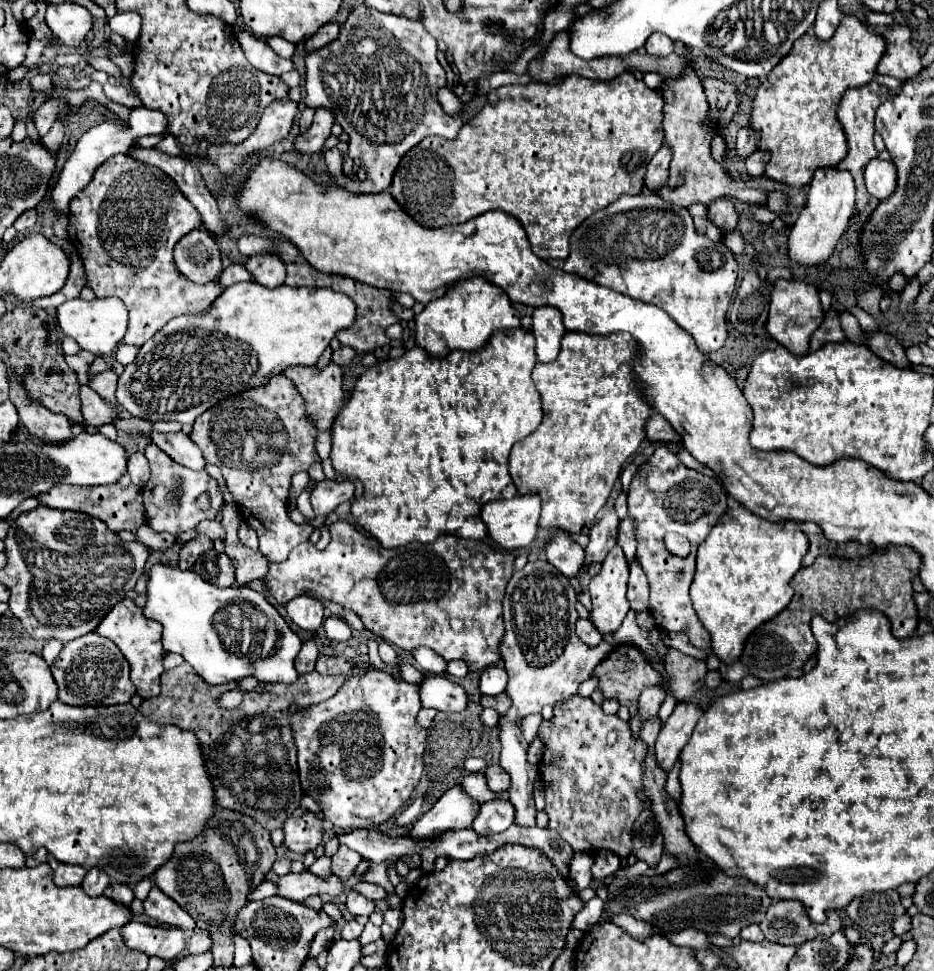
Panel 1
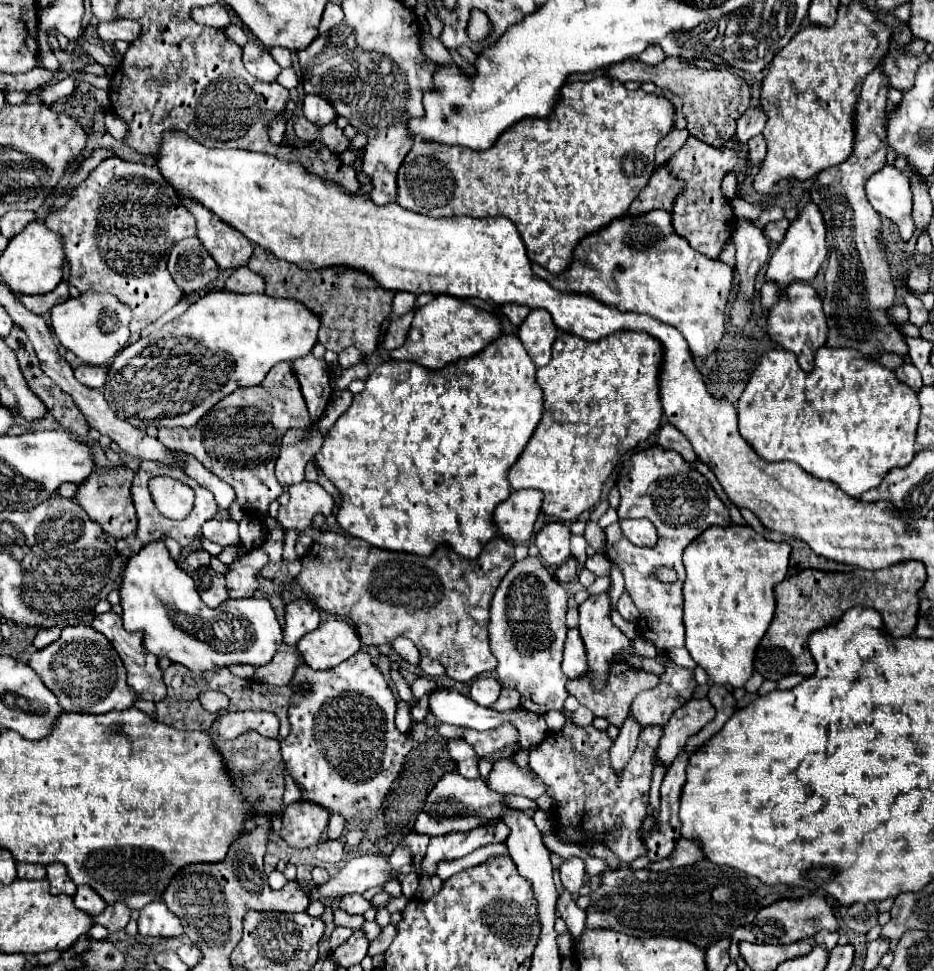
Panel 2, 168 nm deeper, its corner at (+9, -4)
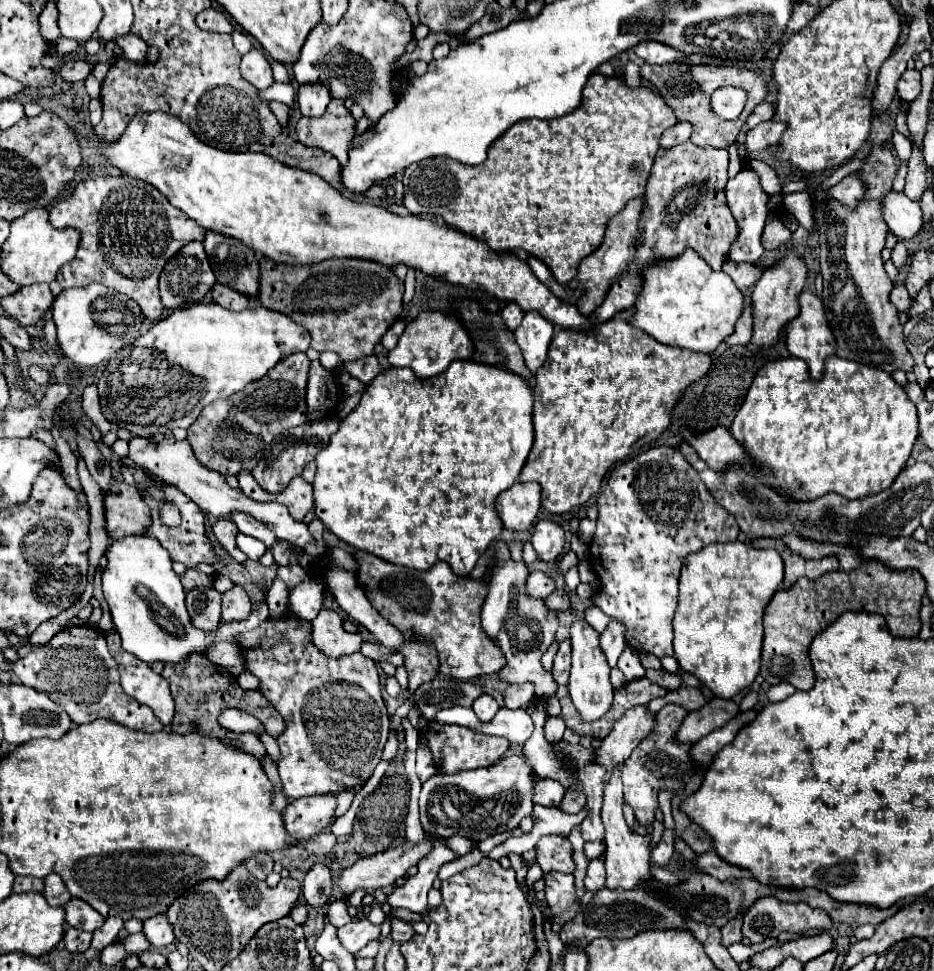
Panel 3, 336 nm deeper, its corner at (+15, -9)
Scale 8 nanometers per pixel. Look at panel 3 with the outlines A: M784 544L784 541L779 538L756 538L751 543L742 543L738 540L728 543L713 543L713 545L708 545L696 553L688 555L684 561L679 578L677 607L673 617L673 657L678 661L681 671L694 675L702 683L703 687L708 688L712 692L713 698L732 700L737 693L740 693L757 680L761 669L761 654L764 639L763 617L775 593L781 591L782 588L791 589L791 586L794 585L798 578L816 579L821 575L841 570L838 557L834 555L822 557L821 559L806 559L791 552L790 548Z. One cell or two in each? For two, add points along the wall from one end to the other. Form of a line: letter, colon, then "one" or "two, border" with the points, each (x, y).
A: two, border (750, 543), (755, 547), (773, 548), (779, 554), (784, 571), (783, 587)

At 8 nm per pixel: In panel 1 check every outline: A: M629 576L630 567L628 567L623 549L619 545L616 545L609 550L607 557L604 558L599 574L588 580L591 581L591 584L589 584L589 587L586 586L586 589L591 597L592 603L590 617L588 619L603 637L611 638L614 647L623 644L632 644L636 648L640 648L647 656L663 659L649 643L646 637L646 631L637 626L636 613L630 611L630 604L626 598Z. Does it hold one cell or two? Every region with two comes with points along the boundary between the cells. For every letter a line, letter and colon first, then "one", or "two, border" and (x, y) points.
A: two, border (630, 611), (616, 630), (609, 636)

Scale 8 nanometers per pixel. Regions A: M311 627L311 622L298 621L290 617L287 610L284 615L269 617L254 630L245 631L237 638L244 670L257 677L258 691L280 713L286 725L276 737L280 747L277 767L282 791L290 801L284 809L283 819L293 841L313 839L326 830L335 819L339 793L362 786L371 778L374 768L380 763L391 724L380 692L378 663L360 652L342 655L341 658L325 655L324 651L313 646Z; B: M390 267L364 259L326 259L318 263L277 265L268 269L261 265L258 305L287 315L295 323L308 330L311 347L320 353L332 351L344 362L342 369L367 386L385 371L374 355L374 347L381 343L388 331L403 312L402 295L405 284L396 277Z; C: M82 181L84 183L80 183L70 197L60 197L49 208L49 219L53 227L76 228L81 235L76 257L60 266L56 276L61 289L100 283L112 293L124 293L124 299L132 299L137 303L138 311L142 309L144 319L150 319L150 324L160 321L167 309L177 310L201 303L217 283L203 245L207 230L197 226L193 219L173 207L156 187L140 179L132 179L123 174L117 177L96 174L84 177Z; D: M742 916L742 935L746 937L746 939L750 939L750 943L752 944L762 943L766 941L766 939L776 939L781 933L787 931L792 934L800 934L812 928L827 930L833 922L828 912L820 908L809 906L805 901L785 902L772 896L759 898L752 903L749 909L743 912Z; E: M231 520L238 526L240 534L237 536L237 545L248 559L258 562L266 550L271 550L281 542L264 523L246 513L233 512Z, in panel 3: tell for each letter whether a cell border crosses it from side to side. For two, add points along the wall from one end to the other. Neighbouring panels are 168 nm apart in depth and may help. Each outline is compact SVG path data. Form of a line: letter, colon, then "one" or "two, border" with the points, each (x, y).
A: two, border (336, 796), (331, 793), (309, 794), (306, 797), (290, 801)
B: two, border (372, 354), (358, 359), (344, 362)
C: two, border (202, 242), (188, 242), (163, 265), (158, 278), (158, 293), (165, 309)
D: one
E: two, border (240, 532), (253, 536), (267, 549)

